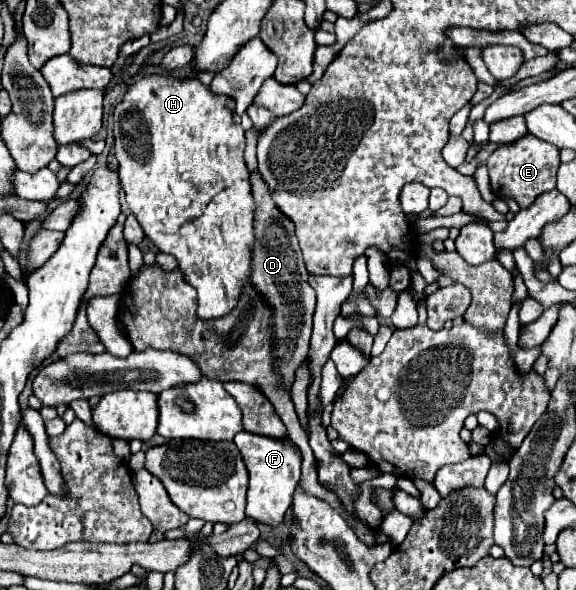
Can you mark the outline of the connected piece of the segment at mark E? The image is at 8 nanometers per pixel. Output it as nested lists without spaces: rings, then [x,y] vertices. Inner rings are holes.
[[[526,134],[512,144],[500,144],[490,154],[486,166],[490,172],[490,186],[494,196],[512,198],[518,202],[520,208],[528,208],[538,194],[556,188],[556,170],[560,166],[560,156],[554,144]]]

